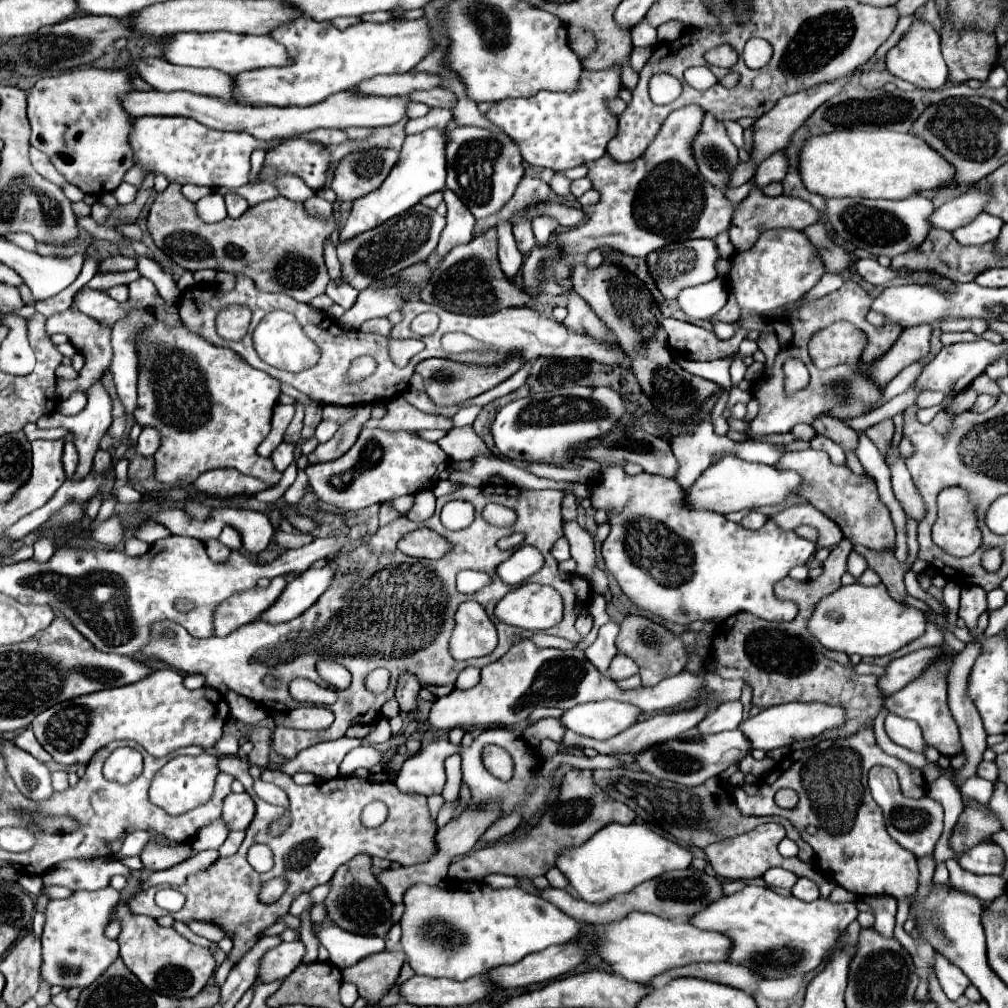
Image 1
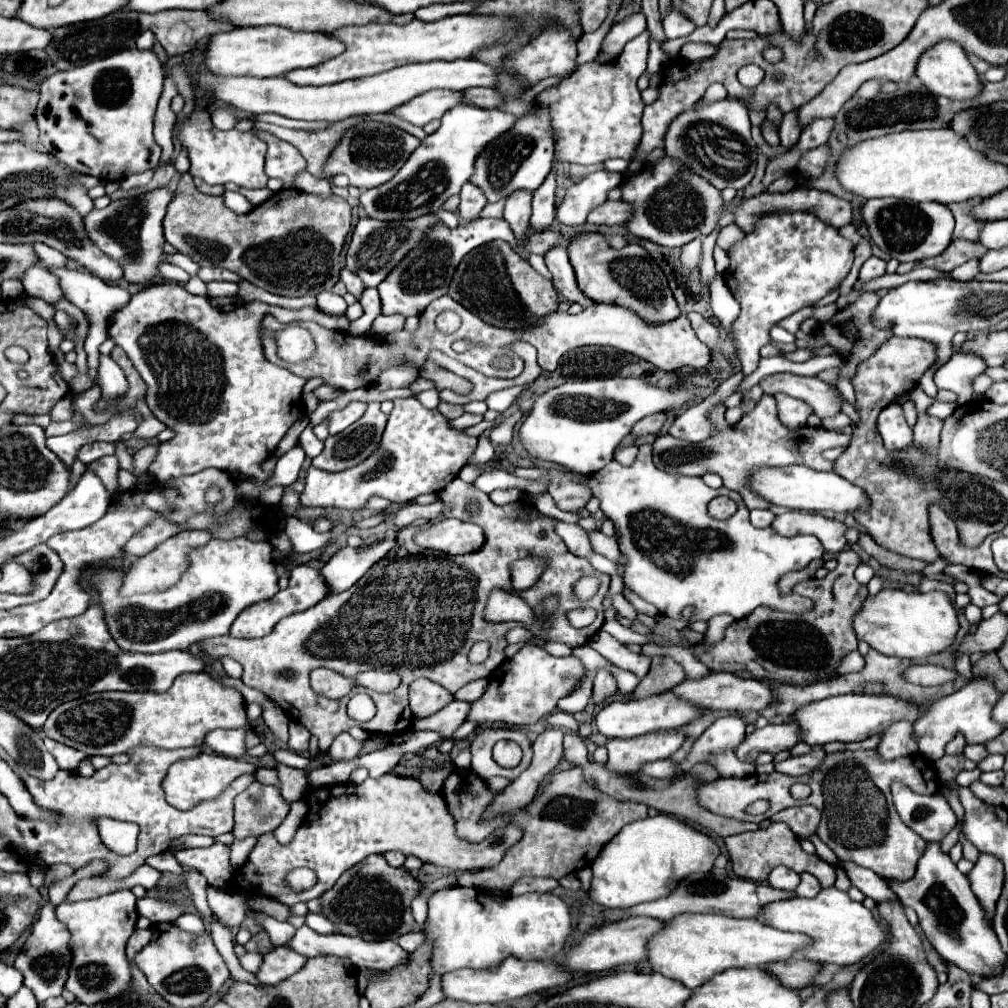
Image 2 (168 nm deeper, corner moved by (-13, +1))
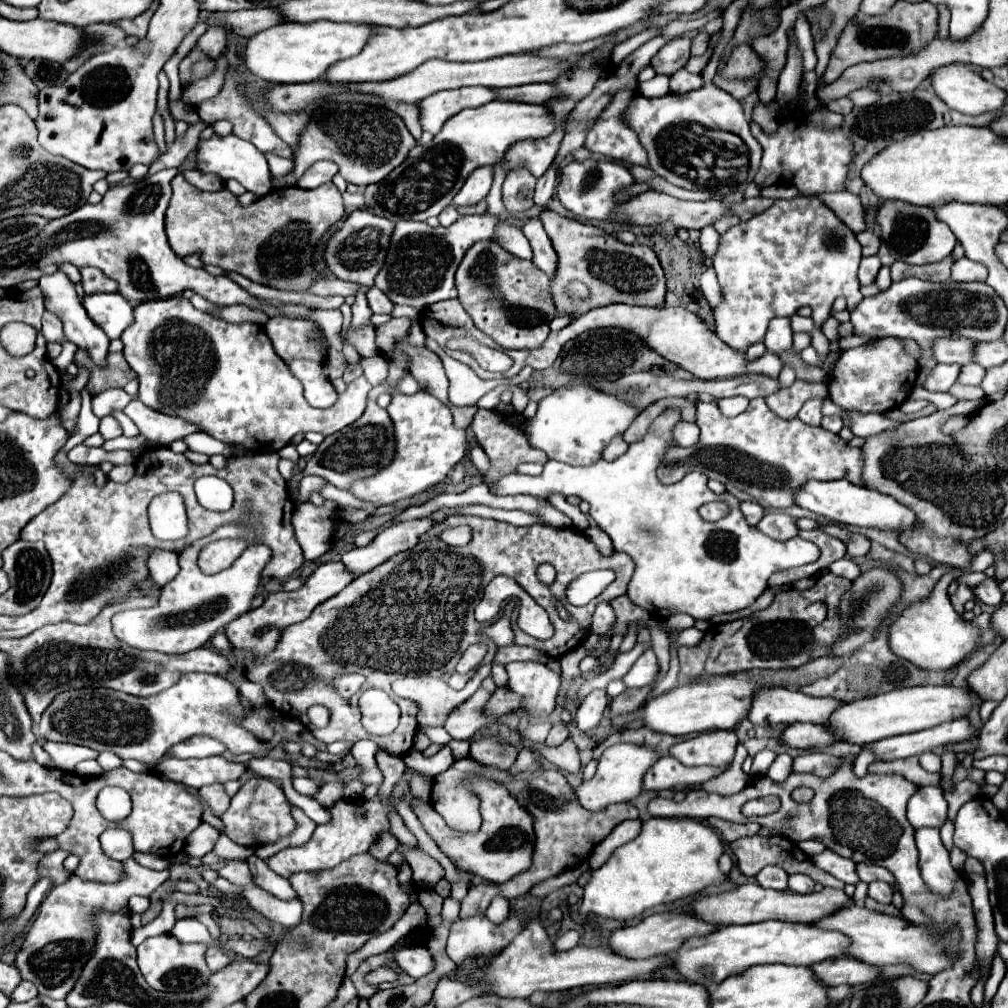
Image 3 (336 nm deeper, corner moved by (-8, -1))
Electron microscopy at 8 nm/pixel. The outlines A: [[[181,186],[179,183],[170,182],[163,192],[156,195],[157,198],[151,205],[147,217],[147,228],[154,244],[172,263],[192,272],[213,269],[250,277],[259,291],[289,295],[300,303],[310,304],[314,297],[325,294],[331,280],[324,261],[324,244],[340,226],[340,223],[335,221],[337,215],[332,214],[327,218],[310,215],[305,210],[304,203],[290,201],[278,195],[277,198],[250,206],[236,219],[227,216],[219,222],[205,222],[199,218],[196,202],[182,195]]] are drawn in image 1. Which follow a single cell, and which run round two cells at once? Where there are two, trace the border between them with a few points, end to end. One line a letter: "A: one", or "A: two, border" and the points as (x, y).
A: one

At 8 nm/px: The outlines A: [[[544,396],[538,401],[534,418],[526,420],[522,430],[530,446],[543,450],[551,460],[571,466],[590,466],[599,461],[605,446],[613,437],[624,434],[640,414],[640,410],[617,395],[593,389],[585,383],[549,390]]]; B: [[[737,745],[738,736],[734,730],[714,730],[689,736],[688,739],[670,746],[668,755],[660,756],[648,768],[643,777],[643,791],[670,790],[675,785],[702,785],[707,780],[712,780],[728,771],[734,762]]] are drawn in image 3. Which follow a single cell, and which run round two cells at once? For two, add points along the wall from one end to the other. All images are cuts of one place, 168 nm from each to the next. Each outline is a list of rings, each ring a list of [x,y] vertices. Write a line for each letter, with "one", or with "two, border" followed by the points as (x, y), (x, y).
A: one
B: two, border (667, 755), (676, 758), (687, 766), (701, 764), (729, 765)

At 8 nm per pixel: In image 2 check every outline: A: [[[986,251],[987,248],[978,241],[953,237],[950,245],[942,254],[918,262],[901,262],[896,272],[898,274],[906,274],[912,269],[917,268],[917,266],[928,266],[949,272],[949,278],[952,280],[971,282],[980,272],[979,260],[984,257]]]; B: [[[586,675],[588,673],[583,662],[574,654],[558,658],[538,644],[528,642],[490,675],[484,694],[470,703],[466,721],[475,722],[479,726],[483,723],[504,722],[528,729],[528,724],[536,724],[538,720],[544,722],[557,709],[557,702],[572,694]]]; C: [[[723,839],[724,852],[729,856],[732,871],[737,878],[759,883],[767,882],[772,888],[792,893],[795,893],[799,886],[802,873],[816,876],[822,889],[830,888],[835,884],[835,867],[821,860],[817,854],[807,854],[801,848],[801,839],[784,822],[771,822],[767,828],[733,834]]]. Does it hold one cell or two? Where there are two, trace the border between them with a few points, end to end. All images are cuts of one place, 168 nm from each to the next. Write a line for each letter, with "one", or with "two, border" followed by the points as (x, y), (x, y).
A: two, border (978, 260), (973, 257), (949, 272)
B: one
C: two, border (801, 874), (785, 865), (777, 865), (768, 874), (766, 881)

